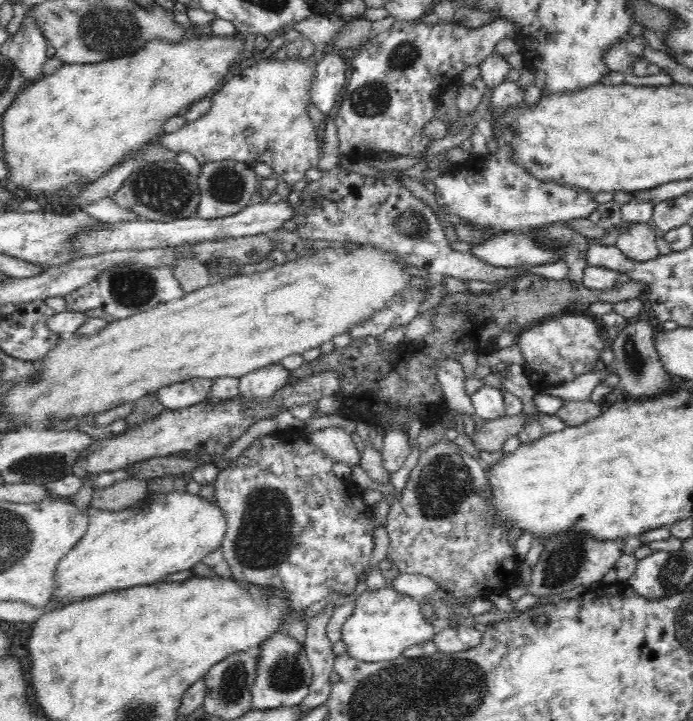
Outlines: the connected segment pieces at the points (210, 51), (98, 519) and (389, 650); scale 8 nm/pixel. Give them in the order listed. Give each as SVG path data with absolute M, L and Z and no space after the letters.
M211 33L169 43L164 39L152 39L129 55L97 63L63 63L53 74L41 76L26 86L2 114L2 147L10 171L7 185L20 194L28 191L43 199L55 195L70 183L84 181L82 188L88 186L109 173L127 156L138 152L141 146L159 138L166 121L176 116L182 108L188 108L212 92L244 50L244 42L244 34L240 33Z
M186 490L151 495L140 503L139 508L128 507L112 512L90 506L87 513L89 525L85 535L60 560L54 572L58 584L54 588L54 596L50 598L54 602L64 599L64 605L67 605L108 591L149 585L180 570L191 570L210 552L221 547L226 534L226 515L217 501L210 501L200 493L191 494Z
M394 587L367 588L357 596L352 614L342 625L345 652L364 662L381 662L394 660L407 648L432 639L435 630L420 612L420 601L399 593Z

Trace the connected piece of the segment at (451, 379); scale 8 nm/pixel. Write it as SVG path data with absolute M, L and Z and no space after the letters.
M442 358L437 362L436 374L448 406L456 410L459 417L464 420L476 414L471 398L464 389L466 374L462 369L462 364L452 358Z

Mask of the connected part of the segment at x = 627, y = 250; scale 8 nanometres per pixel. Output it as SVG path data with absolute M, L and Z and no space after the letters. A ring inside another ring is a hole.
M650 222L629 223L615 245L626 257L636 261L652 260L660 255L656 247L656 232L650 227Z

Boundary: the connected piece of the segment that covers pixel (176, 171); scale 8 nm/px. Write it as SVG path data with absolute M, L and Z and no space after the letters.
M157 160L125 178L120 190L114 193L113 201L122 210L135 212L144 220L174 222L196 216L200 204L199 190L198 179L188 173L178 161Z

